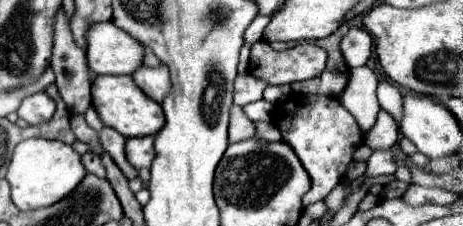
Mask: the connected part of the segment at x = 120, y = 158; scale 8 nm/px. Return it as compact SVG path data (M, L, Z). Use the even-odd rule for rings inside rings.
M88 108L88 110L90 110L90 112L86 112L84 118L86 118L86 122L98 132L98 136L100 136L100 144L102 144L102 150L104 150L106 154L112 156L112 160L116 162L116 166L118 166L128 178L138 176L138 172L128 164L128 160L126 160L126 156L124 156L124 142L126 142L126 138L124 138L122 134L118 134L116 130L104 126L104 124L100 122L98 114L94 112L94 108Z

